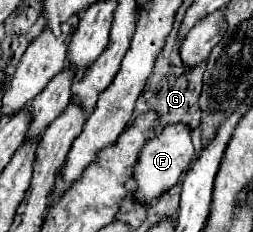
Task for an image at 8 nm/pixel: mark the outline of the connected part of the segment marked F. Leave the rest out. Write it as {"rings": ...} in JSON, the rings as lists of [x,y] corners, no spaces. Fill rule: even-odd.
{"rings":[[[167,125],[167,129],[163,129],[159,135],[151,137],[145,143],[145,149],[141,149],[137,169],[133,169],[133,179],[137,183],[137,189],[135,189],[137,201],[151,203],[153,199],[157,199],[165,191],[169,191],[179,181],[179,175],[183,171],[187,171],[187,167],[195,161],[195,157],[197,157],[197,153],[191,143],[191,131],[189,131],[189,127],[185,129],[185,125]]]}

